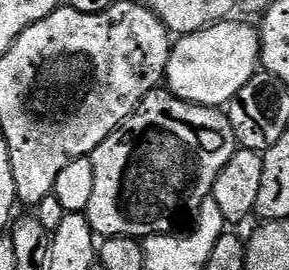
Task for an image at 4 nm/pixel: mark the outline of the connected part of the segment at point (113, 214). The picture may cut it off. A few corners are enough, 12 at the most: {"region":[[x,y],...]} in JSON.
{"region":[[151,90],[90,155],[101,239],[177,233],[238,143]]}

